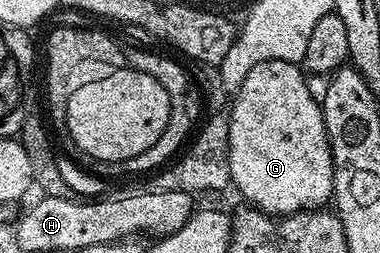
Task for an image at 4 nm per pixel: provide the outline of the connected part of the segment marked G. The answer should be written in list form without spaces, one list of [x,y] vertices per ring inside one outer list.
[[[262,61],[258,65],[254,65],[254,69],[250,69],[250,73],[246,73],[246,77],[242,81],[242,85],[234,92],[236,99],[232,103],[232,111],[228,115],[228,124],[230,125],[230,153],[228,160],[230,161],[230,177],[232,178],[231,186],[240,190],[240,195],[245,204],[257,207],[268,214],[277,217],[282,215],[293,215],[298,211],[315,211],[325,206],[324,202],[332,199],[332,154],[330,153],[330,145],[328,144],[328,134],[326,133],[326,125],[324,124],[323,106],[312,96],[312,91],[308,88],[309,80],[306,78],[305,72],[301,70],[297,64],[287,63],[286,61]]]

